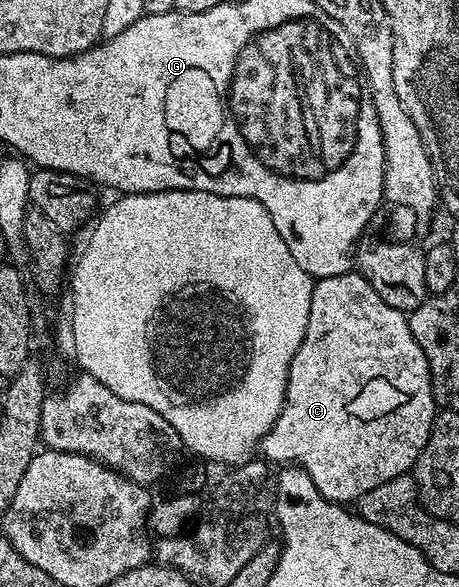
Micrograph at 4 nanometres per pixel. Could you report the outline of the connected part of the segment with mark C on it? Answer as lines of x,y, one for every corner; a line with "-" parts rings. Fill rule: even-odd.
346,271
342,275
321,277
312,286
310,319
306,323
306,335
302,339
302,347
298,347
290,363
284,406
274,427
270,427
268,434
260,440
258,449
263,460
269,463
275,463
280,467
296,466
308,472
310,479
314,479
314,487
318,487
318,491
327,501
355,503
362,495
366,495
366,491
374,491
374,487
382,487
382,483
390,483
390,479
405,476
411,470
422,447
426,447
426,439
430,435
432,421
436,418
437,412
436,396
432,393
430,367
426,363
426,355
422,347
418,347
410,331
407,316
402,311
390,307
390,303
386,303
386,299
382,299
382,295
378,295
378,291
374,291
372,284
358,271

